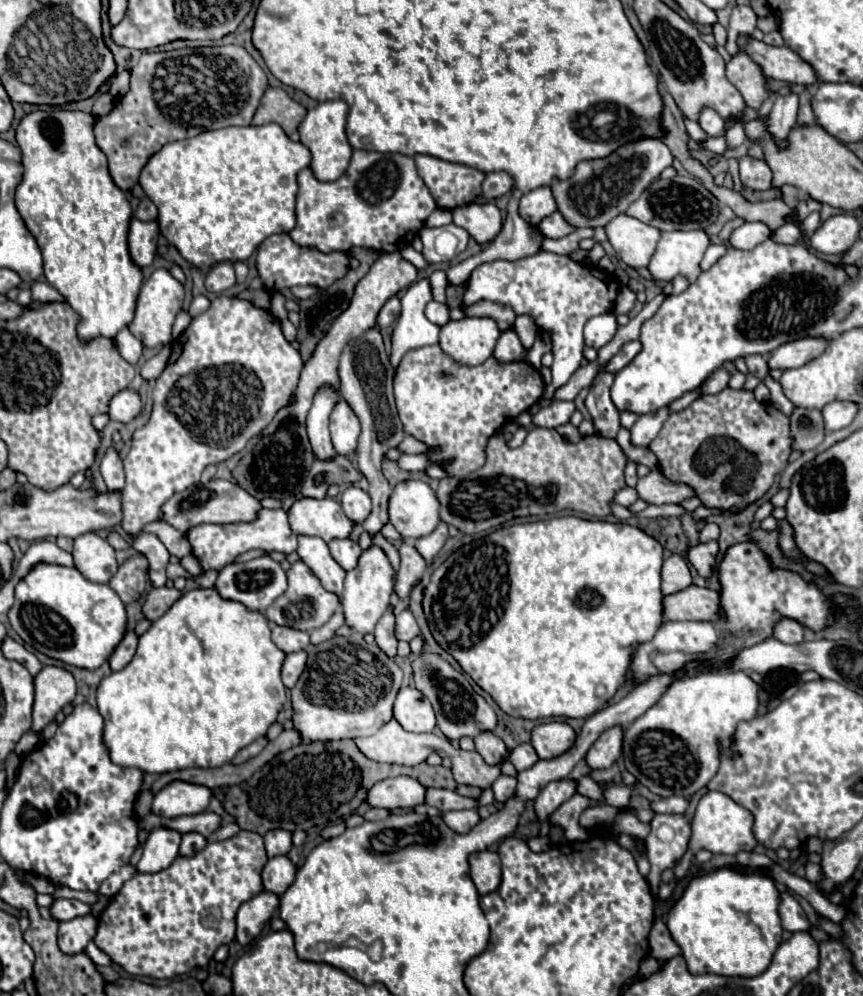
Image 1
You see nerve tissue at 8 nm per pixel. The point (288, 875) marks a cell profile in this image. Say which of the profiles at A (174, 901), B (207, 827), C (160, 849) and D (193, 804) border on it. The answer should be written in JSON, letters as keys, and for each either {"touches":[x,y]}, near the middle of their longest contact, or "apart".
{"A":{"touches":[261,876]},"B":"apart","C":"apart","D":"apart"}

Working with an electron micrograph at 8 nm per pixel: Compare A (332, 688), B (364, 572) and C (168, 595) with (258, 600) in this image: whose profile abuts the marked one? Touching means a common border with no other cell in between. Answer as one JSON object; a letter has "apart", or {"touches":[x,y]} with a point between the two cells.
{"A":"apart","B":"apart","C":"apart"}

